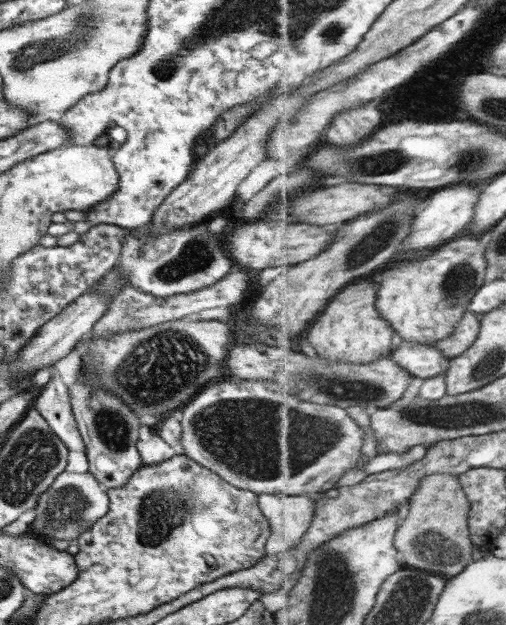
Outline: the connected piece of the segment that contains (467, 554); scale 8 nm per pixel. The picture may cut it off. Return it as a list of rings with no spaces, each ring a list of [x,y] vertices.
[[[427,475],[412,496],[396,536],[396,546],[404,553],[406,566],[449,578],[463,574],[475,561],[474,553],[479,550],[470,529],[471,514],[472,502],[460,475]]]

